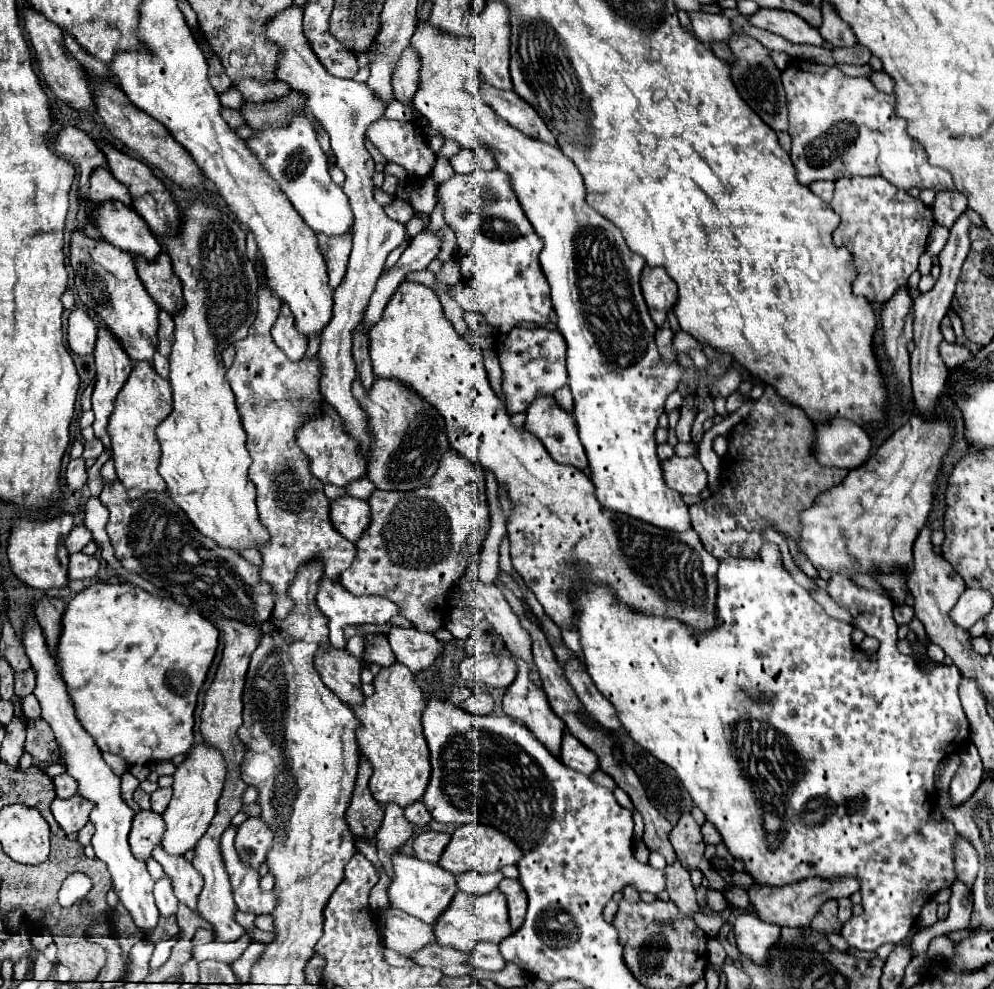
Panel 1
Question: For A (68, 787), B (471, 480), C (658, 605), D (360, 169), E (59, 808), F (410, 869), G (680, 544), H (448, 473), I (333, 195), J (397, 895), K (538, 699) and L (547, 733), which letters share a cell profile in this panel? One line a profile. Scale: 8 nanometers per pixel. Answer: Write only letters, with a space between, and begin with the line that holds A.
A
B H
C G
D
E
F J
I
K L

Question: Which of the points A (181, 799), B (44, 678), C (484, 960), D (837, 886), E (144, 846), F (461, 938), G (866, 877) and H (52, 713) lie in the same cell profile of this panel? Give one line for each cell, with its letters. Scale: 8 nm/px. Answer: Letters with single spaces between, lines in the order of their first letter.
A
B H
C
D
E
F
G

